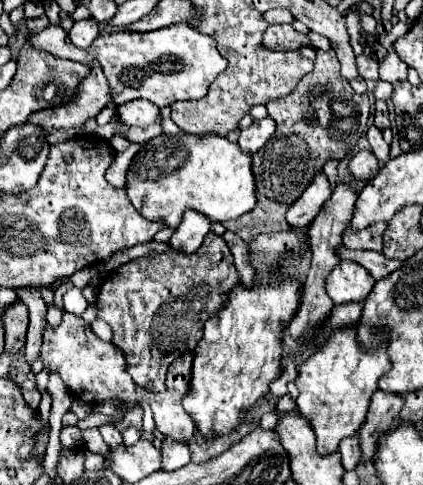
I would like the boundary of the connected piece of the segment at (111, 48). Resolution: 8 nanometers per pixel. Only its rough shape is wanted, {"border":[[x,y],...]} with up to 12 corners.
{"border":[[50,24],[38,50],[98,62],[116,106],[204,98],[228,66],[188,24],[102,34]]}

